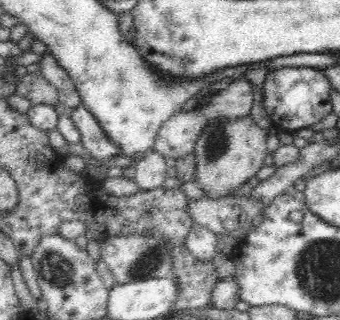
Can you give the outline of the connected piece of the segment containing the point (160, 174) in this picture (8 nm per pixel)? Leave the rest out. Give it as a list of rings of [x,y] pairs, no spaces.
[[[151,150],[136,163],[134,181],[142,190],[160,187],[167,179],[166,158],[158,151]]]

